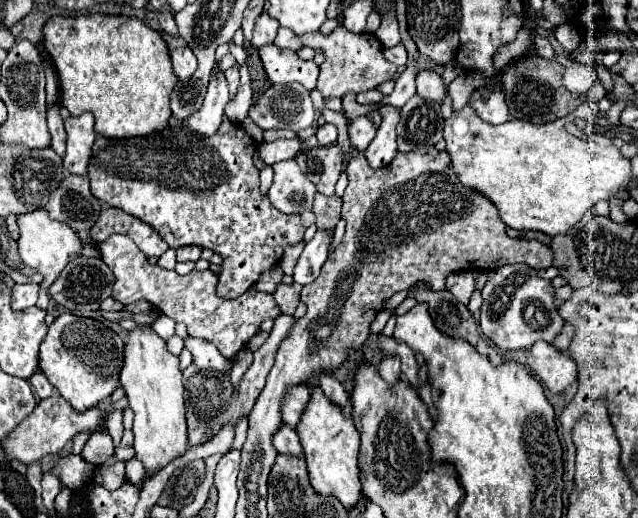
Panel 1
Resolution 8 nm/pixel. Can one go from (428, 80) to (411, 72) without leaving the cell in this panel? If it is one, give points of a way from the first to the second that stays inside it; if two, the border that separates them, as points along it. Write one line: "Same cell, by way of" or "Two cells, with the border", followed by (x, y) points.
Two cells, with the border (416, 94), (416, 78), (419, 74), (419, 71), (422, 71), (424, 68), (431, 68), (432, 70), (435, 70), (435, 73), (441, 75)

